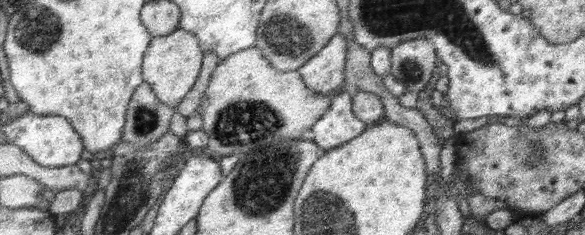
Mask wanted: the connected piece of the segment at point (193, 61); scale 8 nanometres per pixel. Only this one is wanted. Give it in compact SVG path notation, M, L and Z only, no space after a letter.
M180 28L166 36L154 37L150 48L144 53L141 73L154 95L166 106L175 109L186 98L186 94L196 85L203 65L201 46L197 35Z

